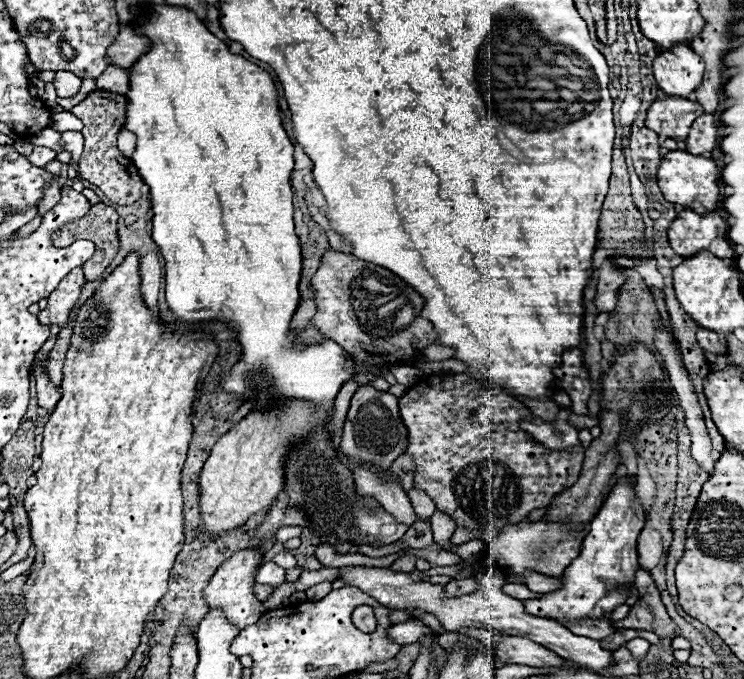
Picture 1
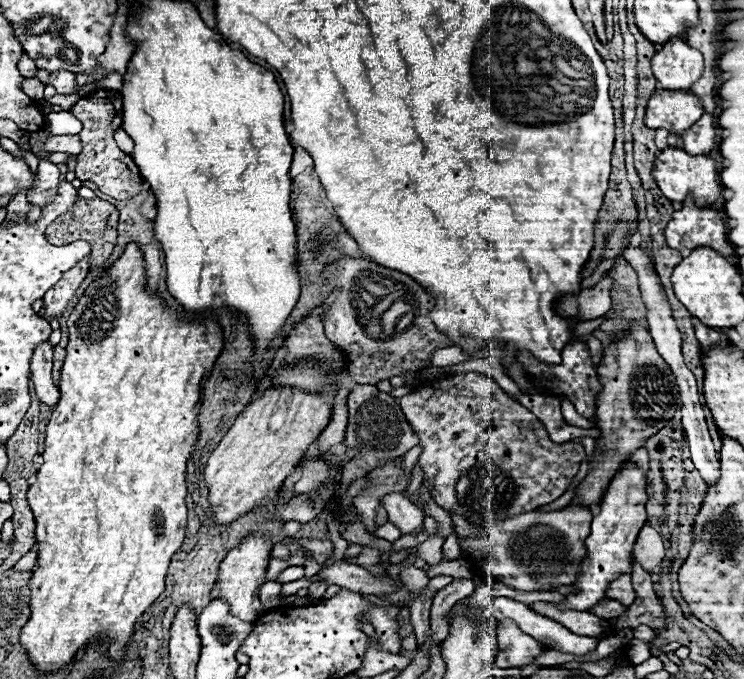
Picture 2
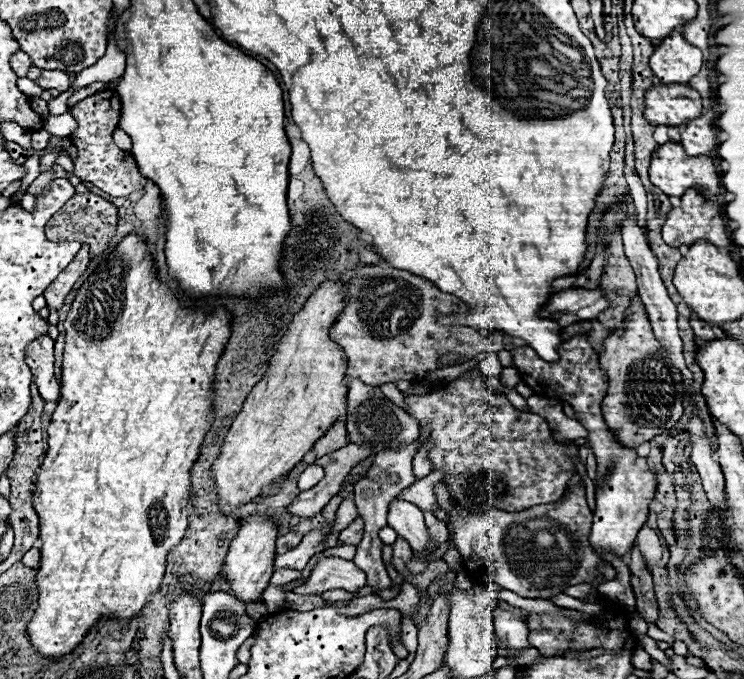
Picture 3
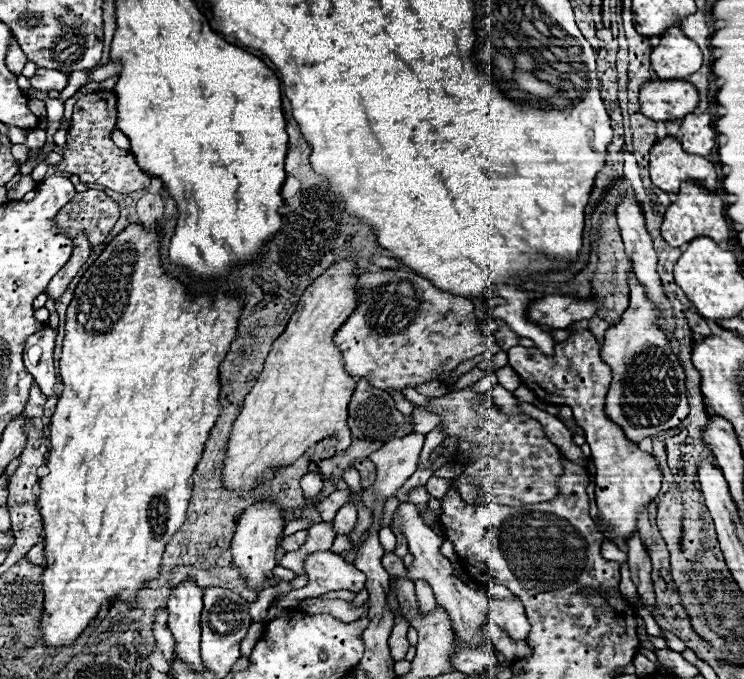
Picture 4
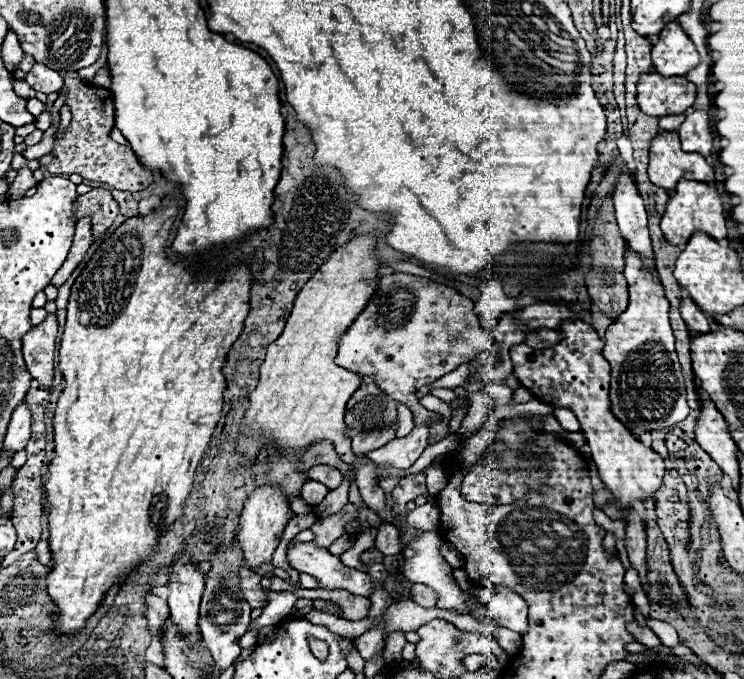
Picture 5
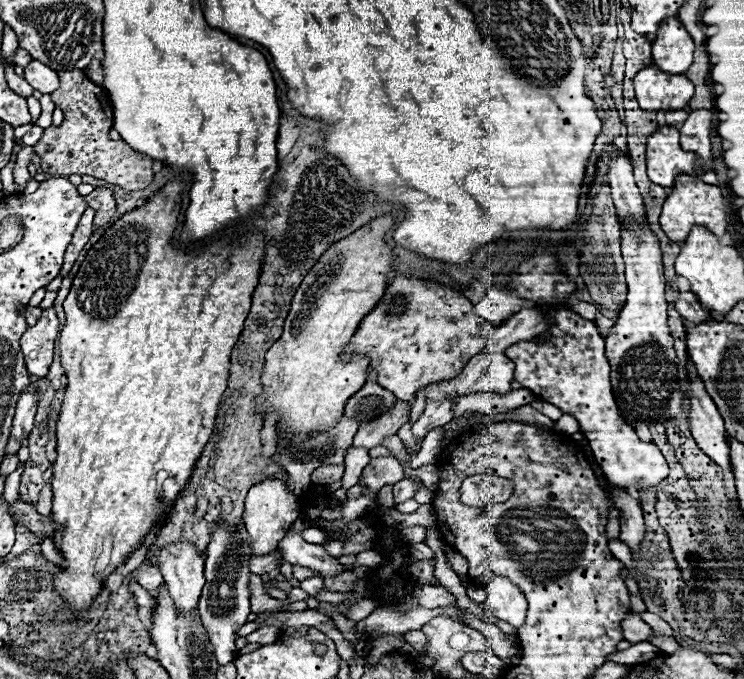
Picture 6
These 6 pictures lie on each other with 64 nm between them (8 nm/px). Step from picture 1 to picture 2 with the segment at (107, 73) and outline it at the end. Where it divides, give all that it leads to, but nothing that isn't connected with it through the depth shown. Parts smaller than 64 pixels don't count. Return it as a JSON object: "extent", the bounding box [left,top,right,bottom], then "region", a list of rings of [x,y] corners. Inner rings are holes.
{"extent":[98,74,122,90],"region":[[[108,74],[98,82],[106,90],[120,90],[122,88],[122,74]]]}

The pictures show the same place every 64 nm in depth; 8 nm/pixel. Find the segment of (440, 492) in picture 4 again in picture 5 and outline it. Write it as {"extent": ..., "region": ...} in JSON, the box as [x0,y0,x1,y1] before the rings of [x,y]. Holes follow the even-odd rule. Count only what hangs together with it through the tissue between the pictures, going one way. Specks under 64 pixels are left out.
{"extent":[423,465,447,496],"region":[[[429,465],[423,470],[426,478],[427,492],[431,496],[438,495],[447,484],[446,474],[440,467]]]}

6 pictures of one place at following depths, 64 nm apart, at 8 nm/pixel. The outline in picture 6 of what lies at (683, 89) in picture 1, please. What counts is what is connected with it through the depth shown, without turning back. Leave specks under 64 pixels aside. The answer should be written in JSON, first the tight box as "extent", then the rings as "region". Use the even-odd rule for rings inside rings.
{"extent":[652,16,694,74],"region":[[[676,16],[662,20],[652,42],[652,58],[668,74],[684,74],[694,62],[694,42]]]}

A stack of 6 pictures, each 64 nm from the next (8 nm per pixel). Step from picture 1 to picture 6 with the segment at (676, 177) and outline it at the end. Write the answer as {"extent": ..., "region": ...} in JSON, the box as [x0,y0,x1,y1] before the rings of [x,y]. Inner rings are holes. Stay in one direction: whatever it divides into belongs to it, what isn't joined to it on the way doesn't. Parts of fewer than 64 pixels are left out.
{"extent":[646,126,700,188],"region":[[[658,126],[658,130],[650,134],[646,146],[646,170],[654,184],[672,188],[678,174],[700,176],[694,170],[694,154],[688,154],[680,148],[678,130],[674,126]]]}

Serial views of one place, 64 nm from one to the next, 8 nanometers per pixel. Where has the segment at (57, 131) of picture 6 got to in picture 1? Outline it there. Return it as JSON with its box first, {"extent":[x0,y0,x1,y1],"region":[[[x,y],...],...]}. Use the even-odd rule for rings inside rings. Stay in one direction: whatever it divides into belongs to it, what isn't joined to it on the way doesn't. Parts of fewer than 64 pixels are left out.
{"extent":[70,90,142,204],"region":[[[94,90],[70,110],[76,118],[84,122],[84,152],[78,162],[78,178],[96,184],[114,204],[134,204],[142,192],[142,178],[130,158],[124,158],[116,148],[116,134],[126,122],[126,98],[122,94]]]}

